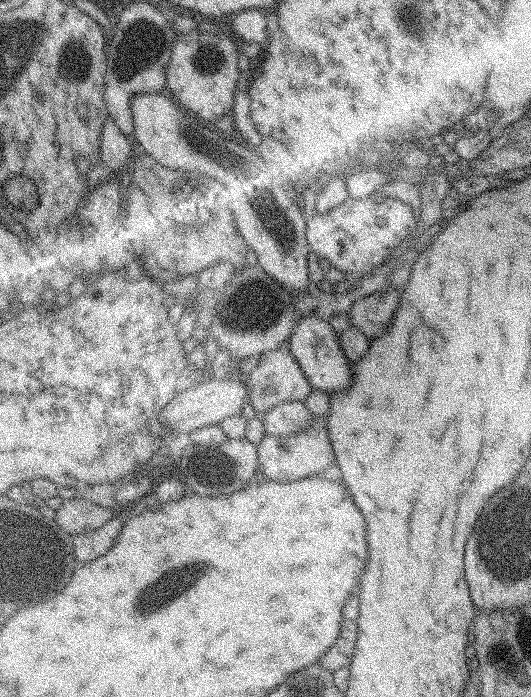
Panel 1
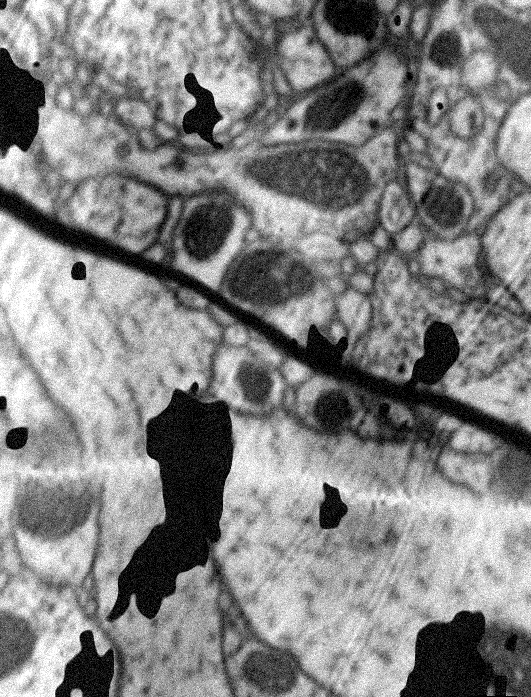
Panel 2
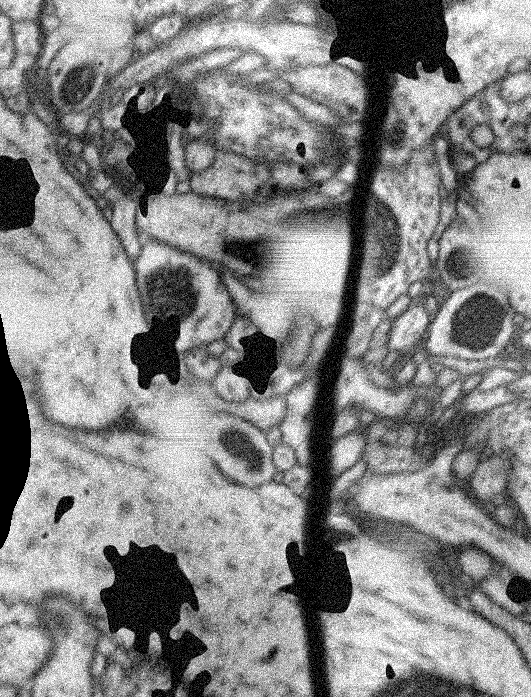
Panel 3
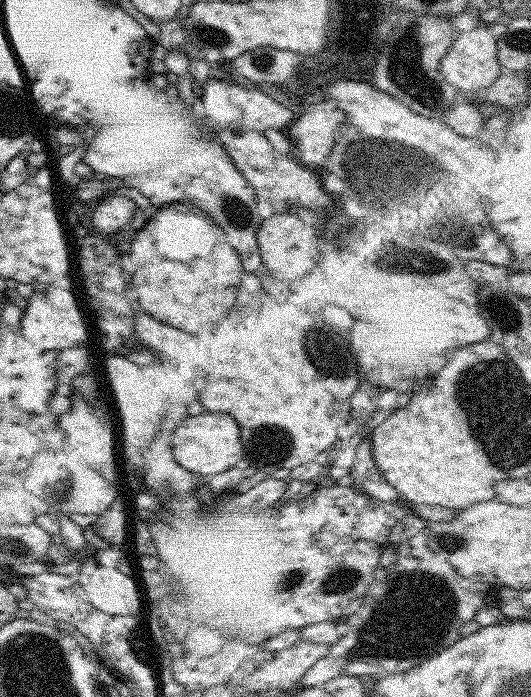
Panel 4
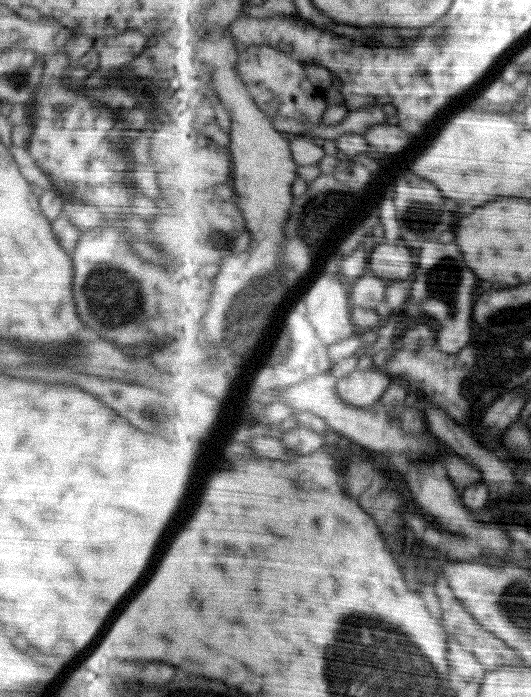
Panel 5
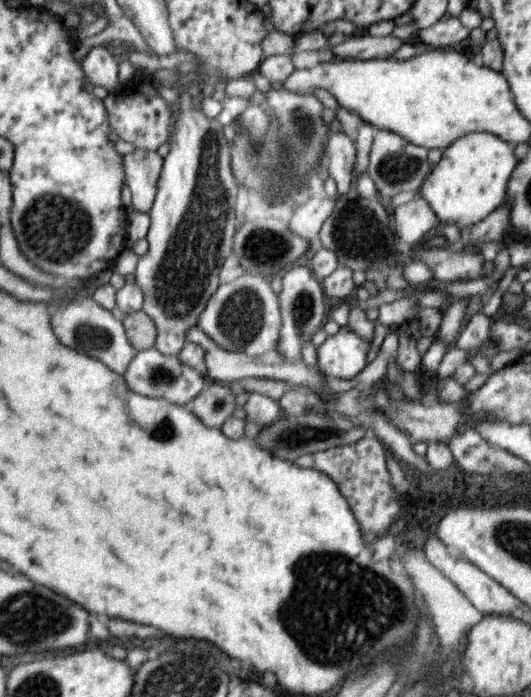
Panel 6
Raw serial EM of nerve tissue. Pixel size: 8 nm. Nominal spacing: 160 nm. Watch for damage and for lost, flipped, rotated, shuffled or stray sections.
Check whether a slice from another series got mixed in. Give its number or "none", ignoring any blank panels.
4

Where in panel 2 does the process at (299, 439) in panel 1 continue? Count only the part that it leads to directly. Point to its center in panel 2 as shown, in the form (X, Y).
(245, 384)

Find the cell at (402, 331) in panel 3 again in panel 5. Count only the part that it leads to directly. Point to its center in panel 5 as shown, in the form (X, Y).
(369, 293)

